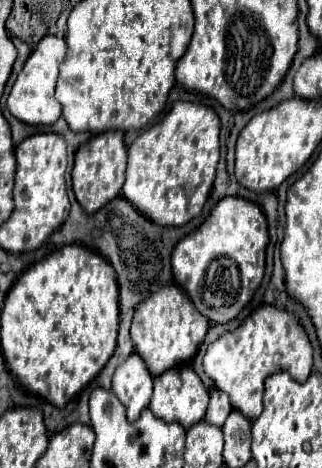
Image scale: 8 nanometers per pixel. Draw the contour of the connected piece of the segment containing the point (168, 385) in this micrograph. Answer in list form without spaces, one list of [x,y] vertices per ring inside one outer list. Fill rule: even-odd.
[[[191,367],[169,369],[163,375],[157,375],[153,381],[153,395],[151,395],[149,409],[165,421],[177,421],[185,429],[189,429],[191,425],[195,425],[205,417],[207,403],[209,403],[209,393]]]

